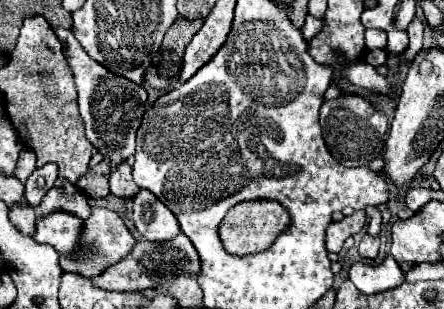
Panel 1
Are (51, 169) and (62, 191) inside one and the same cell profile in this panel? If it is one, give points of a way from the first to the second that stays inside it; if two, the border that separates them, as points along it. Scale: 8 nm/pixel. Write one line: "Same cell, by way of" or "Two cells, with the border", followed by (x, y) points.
Two cells, with the border (37, 208), (39, 207), (39, 204), (43, 201), (43, 198), (47, 195), (47, 192), (49, 192), (49, 190), (53, 188), (58, 177)

